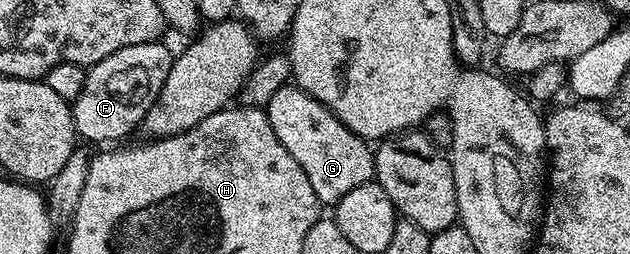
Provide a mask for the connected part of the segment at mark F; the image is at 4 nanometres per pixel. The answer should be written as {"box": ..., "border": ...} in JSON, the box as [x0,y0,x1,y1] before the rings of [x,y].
{"box":[74,42,172,144],"border":[[[140,42],[126,45],[116,54],[108,54],[100,62],[86,68],[84,90],[74,101],[74,131],[83,141],[102,144],[105,140],[122,142],[133,128],[137,129],[156,102],[170,73],[172,52],[162,42]]]}

